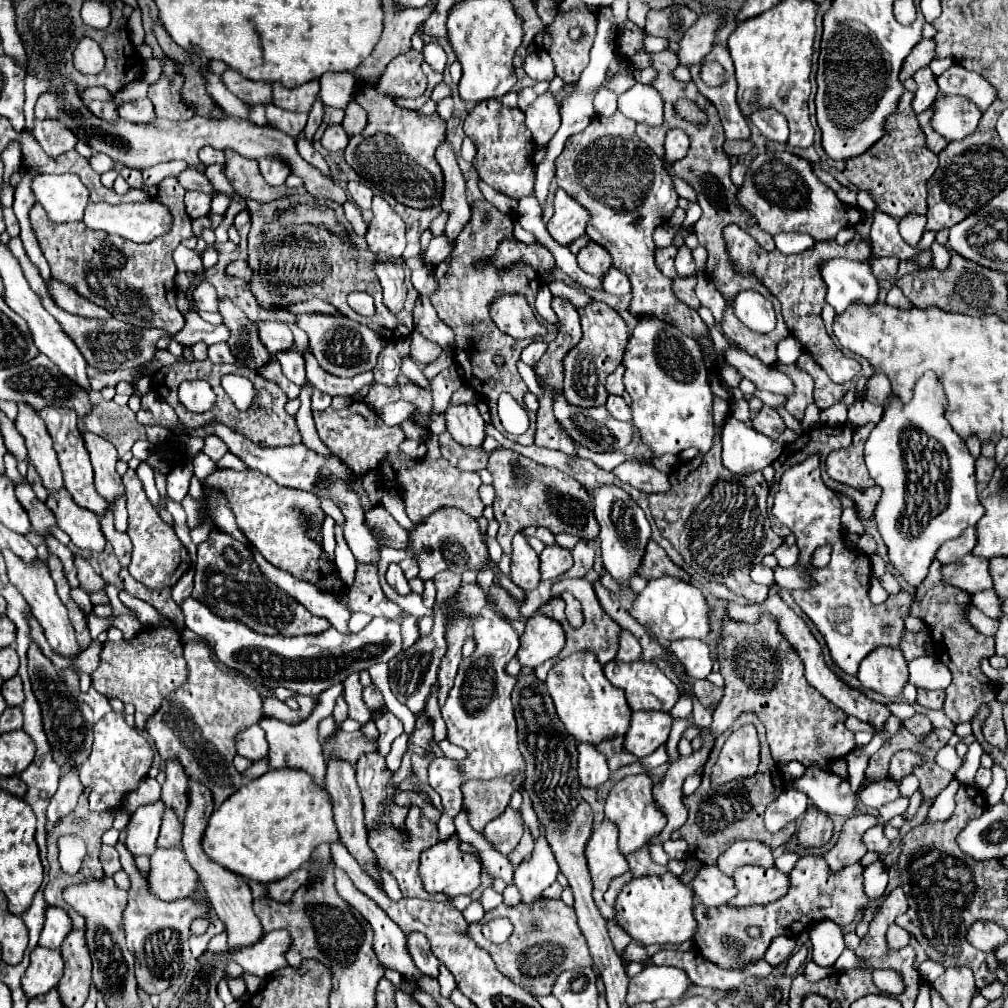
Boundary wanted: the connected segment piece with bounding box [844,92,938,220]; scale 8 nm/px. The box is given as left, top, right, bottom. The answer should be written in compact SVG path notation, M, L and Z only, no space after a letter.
M904 92L898 100L896 112L890 114L884 122L884 130L888 132L878 140L878 144L870 146L860 156L846 160L846 178L858 188L868 190L878 204L880 212L902 220L908 214L926 214L926 182L938 168L938 156L926 148L924 134L918 128L916 114L910 108L912 92Z

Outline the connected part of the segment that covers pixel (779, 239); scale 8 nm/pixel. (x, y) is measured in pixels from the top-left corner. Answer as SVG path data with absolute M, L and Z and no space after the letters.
M780 232L774 236L776 240L776 250L782 254L796 254L804 252L810 246L814 246L814 238L810 234L800 234L800 232Z

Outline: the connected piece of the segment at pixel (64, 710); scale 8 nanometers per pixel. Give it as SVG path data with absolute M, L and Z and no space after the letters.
M30 642L28 674L30 674L30 680L32 680L34 696L40 702L40 708L42 708L42 724L44 724L44 732L48 736L54 760L58 762L58 766L62 770L80 768L82 762L90 756L90 748L92 748L92 738L94 738L92 736L92 726L94 726L92 708L88 704L78 702L70 694L68 686L64 686L64 680L56 672L54 664L50 662L50 658L46 658L42 654L42 650L36 642Z

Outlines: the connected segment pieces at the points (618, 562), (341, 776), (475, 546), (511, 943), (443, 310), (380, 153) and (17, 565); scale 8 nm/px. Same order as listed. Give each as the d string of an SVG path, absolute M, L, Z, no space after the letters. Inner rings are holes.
M598 484L592 490L592 500L594 500L594 514L596 520L600 522L600 548L602 548L602 560L604 568L622 584L628 582L630 576L636 574L640 562L642 562L642 552L650 540L650 524L644 516L644 510L630 498L628 492L624 492L616 484Z
M328 758L328 768L326 768L326 790L334 802L334 822L338 828L338 834L344 842L344 846L348 848L350 854L354 854L354 858L358 862L362 862L362 866L366 868L366 872L370 872L370 876L376 876L376 880L380 880L380 874L374 868L374 852L370 852L370 846L366 844L366 826L364 826L364 806L362 806L362 796L358 792L358 784L356 784L356 776L354 776L354 768L348 762L340 762L334 758Z
M442 508L442 510L434 512L434 516L426 518L424 524L416 526L416 530L410 534L410 548L408 548L408 550L395 550L390 547L382 547L380 550L380 560L377 569L384 594L386 594L392 602L396 602L402 610L406 610L406 612L410 612L410 614L414 614L414 616L418 616L418 618L422 618L422 616L434 618L434 610L432 610L432 608L426 608L426 606L422 604L422 596L420 596L420 594L414 594L414 592L412 592L412 594L408 594L408 596L400 596L400 594L396 594L396 592L386 584L385 574L388 565L393 562L398 563L403 560L403 558L408 558L408 556L412 556L412 558L418 560L418 566L420 566L418 578L420 578L422 582L432 580L432 578L434 578L438 572L442 572L442 570L458 572L458 570L464 570L464 568L468 568L468 570L474 568L476 572L480 572L480 570L484 570L484 568L488 566L488 562L490 562L490 570L494 572L494 580L496 580L506 592L510 592L512 598L514 598L518 604L522 604L524 598L526 598L524 590L518 588L508 576L504 576L502 570L490 560L488 550L486 550L486 544L482 542L482 534L480 534L478 522L476 522L476 520L470 520L470 516L466 516L466 514L464 514L462 510L458 510L458 508Z
M540 898L534 904L516 904L504 908L504 916L514 924L512 936L500 946L486 946L496 968L514 980L514 984L528 990L532 996L546 996L552 992L552 984L560 972L590 966L590 952L584 936L578 928L574 908L568 908L562 900Z
M486 200L474 202L472 218L464 226L460 236L456 238L452 254L450 254L450 262L446 262L444 266L436 266L432 270L434 278L438 282L438 288L430 296L432 306L438 312L438 318L454 330L454 336L456 336L454 360L464 370L464 382L470 384L476 390L476 394L490 406L492 424L502 434L506 430L502 426L498 426L501 422L496 414L496 400L502 392L508 392L518 402L524 402L524 394L528 392L528 386L524 384L522 376L518 374L516 362L520 360L522 350L530 342L517 341L502 330L498 330L498 326L494 326L494 322L490 318L490 306L496 300L496 296L522 294L535 310L534 303L536 292L540 288L540 278L538 278L538 272L534 272L534 268L526 268L526 264L516 264L510 272L494 272L494 268L490 268L490 266L476 270L474 262L490 258L494 254L494 248L500 244L502 236L512 236L512 224L514 224L514 218L500 214L490 202L486 202ZM482 212L488 212L488 216L490 216L490 220L486 224L482 222ZM492 356L502 356L504 366L498 368L492 362Z
M418 50L396 56L382 80L372 88L366 86L362 94L358 92L356 102L368 112L368 126L362 134L352 136L346 148L346 162L374 188L390 194L400 204L410 208L432 208L438 206L444 192L444 174L434 158L436 146L446 138L446 122L432 114L428 118L418 118L416 112L404 110L394 104L394 96L416 98L426 90L426 76L422 72L424 56Z
M2 552L4 558L6 558L6 568L8 568L8 578L10 582L20 590L20 594L24 596L24 600L28 602L30 610L32 610L32 616L38 620L38 624L42 626L44 630L44 636L48 640L48 644L52 646L52 650L64 658L76 658L80 654L80 646L76 642L76 636L74 636L74 628L68 620L68 612L66 612L66 606L62 604L62 600L58 598L56 594L56 588L54 588L54 580L50 578L50 572L46 568L46 564L42 560L38 560L38 564L34 564L34 568L26 568L22 564L22 560L18 560L18 556L14 556L12 552Z

